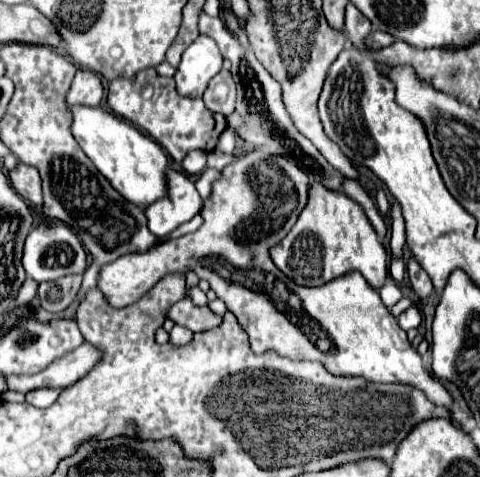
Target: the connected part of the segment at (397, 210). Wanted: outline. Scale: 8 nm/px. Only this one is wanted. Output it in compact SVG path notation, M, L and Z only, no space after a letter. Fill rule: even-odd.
M395 199L391 203L389 217L391 217L391 253L393 257L401 257L405 247L405 221L401 215L401 207Z

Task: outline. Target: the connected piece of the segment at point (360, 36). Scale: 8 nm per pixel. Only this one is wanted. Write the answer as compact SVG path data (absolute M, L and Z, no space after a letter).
M349 3L347 11L345 11L345 29L347 29L347 37L355 49L359 49L359 51L373 49L365 43L365 39L371 35L371 21L353 3Z

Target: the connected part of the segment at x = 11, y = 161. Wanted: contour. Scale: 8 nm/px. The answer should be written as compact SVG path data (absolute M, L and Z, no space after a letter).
M9 155L9 157L5 157L5 169L11 179L11 185L25 201L29 201L31 205L43 203L41 179L39 179L39 171L35 167L21 163L15 155Z

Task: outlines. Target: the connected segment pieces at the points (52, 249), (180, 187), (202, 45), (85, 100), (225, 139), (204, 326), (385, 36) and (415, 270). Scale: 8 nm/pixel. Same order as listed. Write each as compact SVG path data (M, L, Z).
M39 225L29 233L29 237L25 241L23 267L25 267L27 275L31 279L35 279L37 283L55 281L55 279L65 277L65 275L83 273L87 269L87 251L83 249L81 241L77 239L77 235L67 225L53 225L53 227Z
M169 169L169 197L159 199L145 209L147 227L157 239L163 239L181 223L197 215L201 203L203 199L197 193L195 183L187 175Z
M199 35L183 53L175 73L177 93L185 97L201 97L207 83L221 71L223 57L213 39Z
M77 69L71 89L67 93L67 103L73 105L89 105L99 107L103 99L103 85L101 79L89 69Z
M227 127L227 129L223 131L223 135L221 135L221 139L219 139L217 149L219 149L219 151L223 151L223 153L233 155L233 149L235 149L235 131L233 131L231 127Z
M181 299L173 305L168 313L167 317L179 325L185 325L189 327L193 333L199 333L199 331L207 331L207 329L213 329L217 325L221 325L223 317L213 313L209 307L197 307L191 299Z
M373 31L373 35L369 37L369 45L377 45L377 47L389 47L395 41L397 39L385 31Z
M411 257L409 263L407 263L407 273L409 273L409 281L411 281L413 291L415 291L421 299L425 299L425 297L429 297L429 295L433 293L433 283L431 283L429 275L421 269L421 265L419 265L413 257Z

